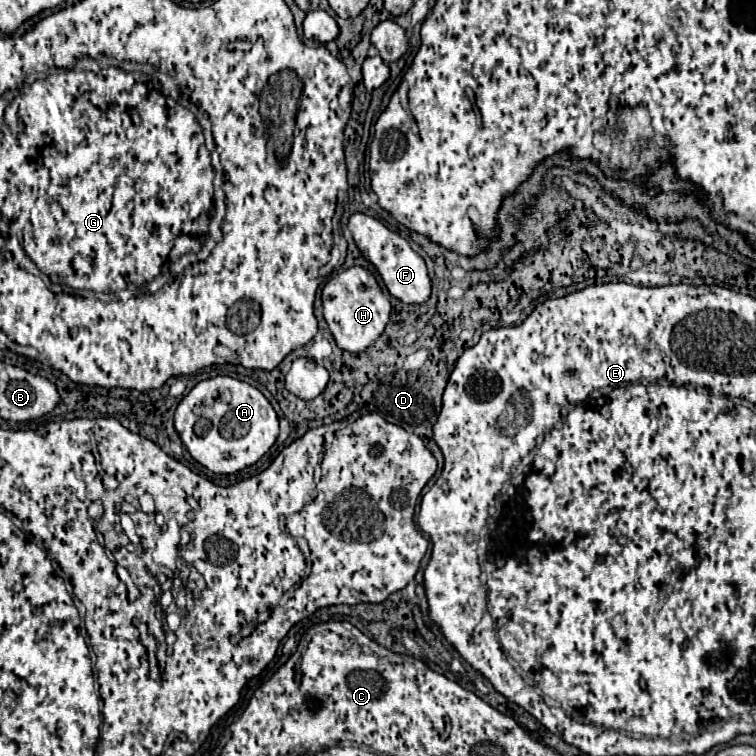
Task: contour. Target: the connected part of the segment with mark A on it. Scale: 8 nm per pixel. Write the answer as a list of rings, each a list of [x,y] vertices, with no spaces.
[[[230,376],[200,380],[178,404],[174,426],[190,456],[214,474],[234,474],[258,462],[278,436],[278,416],[266,396]]]

